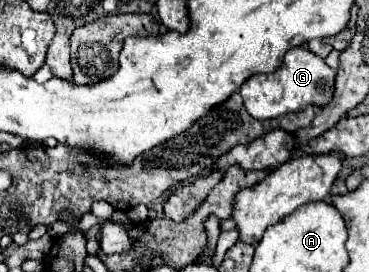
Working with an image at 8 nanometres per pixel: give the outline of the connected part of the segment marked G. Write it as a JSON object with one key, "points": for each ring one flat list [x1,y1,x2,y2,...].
{"points":[[298,46,286,52,284,62,276,72,254,74,252,78,248,78,242,84,240,94,244,98,244,106,248,114,254,116,256,120,278,118,290,112,300,112,308,106,324,108,328,100,332,100,334,96,334,78,336,78,336,70,332,70,320,56]]}

